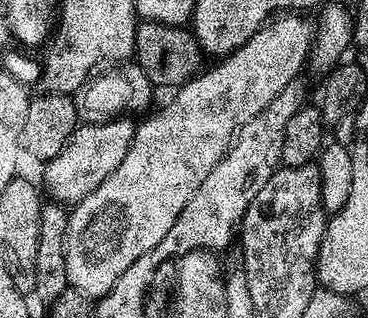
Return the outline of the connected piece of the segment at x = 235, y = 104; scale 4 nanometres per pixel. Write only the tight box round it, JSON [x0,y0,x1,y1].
[64,16,316,299]

